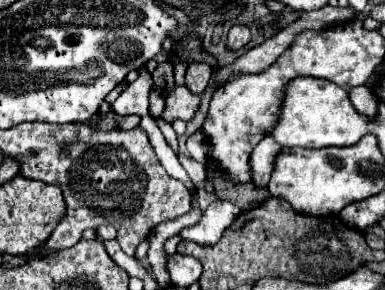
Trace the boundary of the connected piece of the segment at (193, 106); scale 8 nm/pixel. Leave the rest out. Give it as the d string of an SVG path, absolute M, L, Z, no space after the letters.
M176 86L168 96L166 96L166 108L162 112L162 120L168 124L174 124L174 120L192 120L196 110L202 104L204 94L190 94L186 86Z

